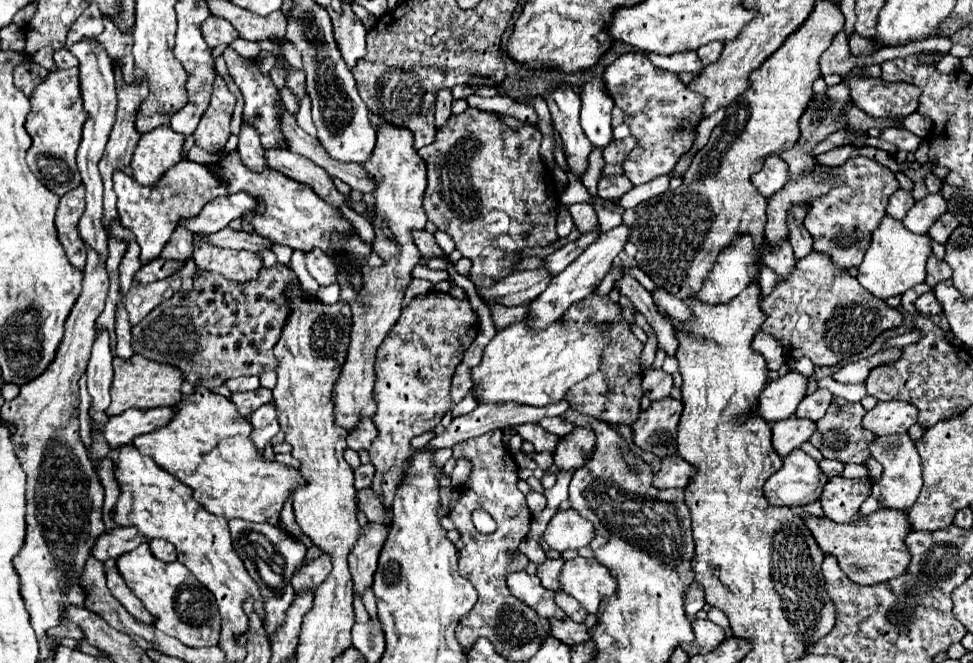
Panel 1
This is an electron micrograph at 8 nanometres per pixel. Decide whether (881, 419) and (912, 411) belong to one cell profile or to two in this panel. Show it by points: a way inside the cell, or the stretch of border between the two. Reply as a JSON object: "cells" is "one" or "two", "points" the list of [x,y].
{"cells":"one","points":[[885,425],[903,411]]}

